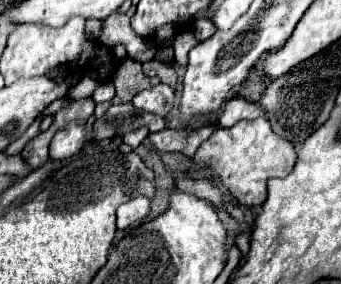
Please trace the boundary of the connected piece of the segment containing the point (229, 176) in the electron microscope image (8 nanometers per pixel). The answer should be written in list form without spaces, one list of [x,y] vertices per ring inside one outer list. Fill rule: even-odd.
[[[265,117],[255,121],[237,121],[233,127],[219,127],[195,153],[193,161],[205,165],[211,177],[219,179],[223,187],[247,207],[261,205],[267,197],[267,181],[273,177],[287,177],[295,165],[295,149],[285,139],[279,139]]]

